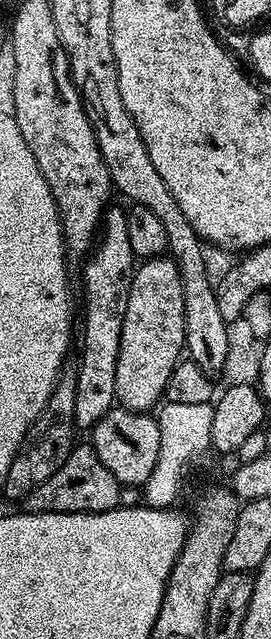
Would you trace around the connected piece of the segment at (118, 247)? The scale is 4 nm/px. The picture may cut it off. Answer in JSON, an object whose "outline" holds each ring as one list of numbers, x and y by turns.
{"outline":[[122,207,104,209,98,239,84,264,84,349,80,366,74,375,74,418,77,429,90,430,117,403,116,375,118,350,122,338,122,322,126,318,126,302,130,298,132,274,138,258,130,250,130,233,126,231,128,213]]}

